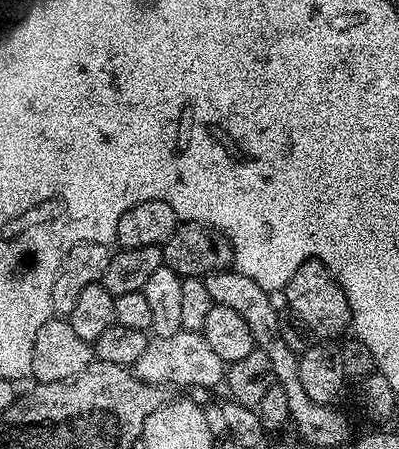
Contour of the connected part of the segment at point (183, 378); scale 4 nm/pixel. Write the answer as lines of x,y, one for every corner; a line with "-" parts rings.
180,329
169,337
155,337
148,342
145,353
137,357
134,373
141,381
160,389
167,387
191,387
190,389
212,389
224,382
225,365
213,349
209,349
209,341
198,331

